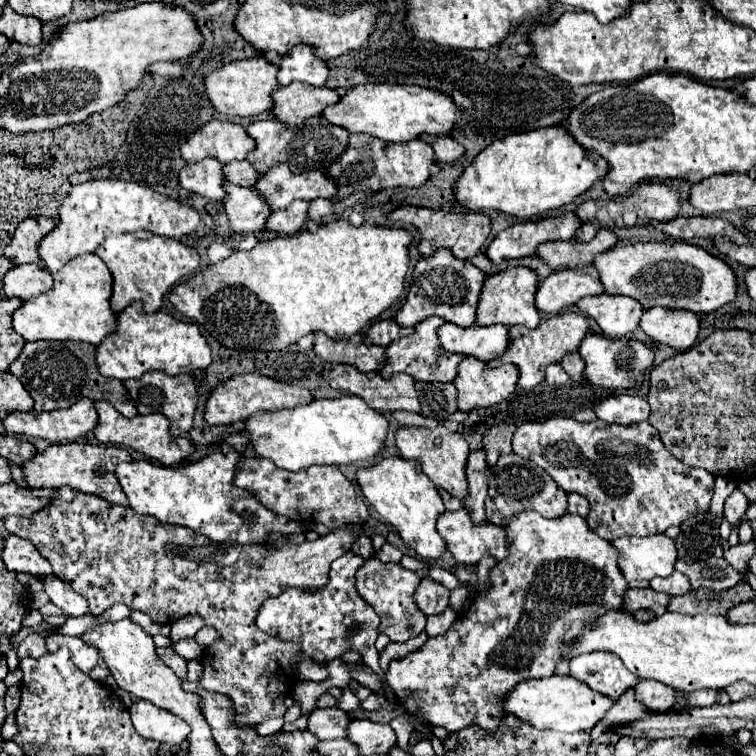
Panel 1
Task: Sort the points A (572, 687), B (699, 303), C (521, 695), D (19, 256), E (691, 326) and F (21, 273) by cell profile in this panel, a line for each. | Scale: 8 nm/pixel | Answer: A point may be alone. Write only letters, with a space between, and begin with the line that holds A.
A C
B
D
E
F

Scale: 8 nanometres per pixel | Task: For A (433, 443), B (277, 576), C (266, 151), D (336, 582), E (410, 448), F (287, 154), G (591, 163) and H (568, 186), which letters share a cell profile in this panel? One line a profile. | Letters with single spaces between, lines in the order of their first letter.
A E
B
C F
D
G H

